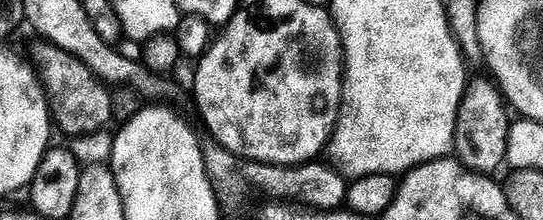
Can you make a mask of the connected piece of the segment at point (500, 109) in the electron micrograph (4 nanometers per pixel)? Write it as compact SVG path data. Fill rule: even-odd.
M471 82L467 86L466 96L462 99L456 117L453 154L470 171L474 171L478 175L493 176L494 171L507 166L512 124L512 117L509 114L511 115L511 112L504 102L504 96L493 82Z

